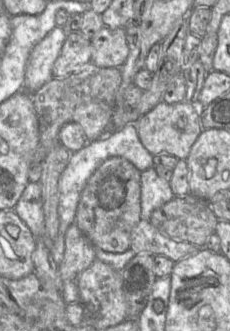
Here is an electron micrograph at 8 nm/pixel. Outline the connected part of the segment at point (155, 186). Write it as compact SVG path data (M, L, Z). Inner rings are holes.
M155 168L141 172L141 219L150 220L154 210L175 197L170 182L159 177Z

